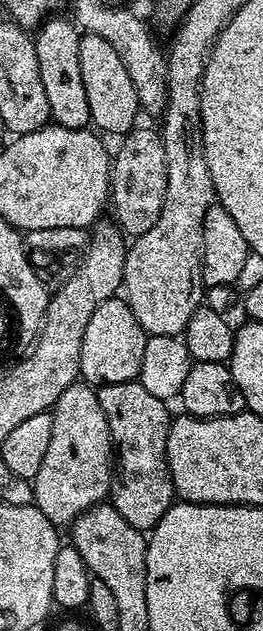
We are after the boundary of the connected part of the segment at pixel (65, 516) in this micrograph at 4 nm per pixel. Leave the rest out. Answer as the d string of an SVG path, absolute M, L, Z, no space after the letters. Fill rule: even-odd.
M78 379L74 381L63 395L53 404L51 410L51 439L47 446L47 455L43 464L39 466L39 475L33 477L33 504L52 525L58 527L72 526L79 515L83 515L93 505L102 504L110 496L109 483L115 472L115 458L113 455L113 440L111 431L107 427L107 415L103 415L103 407L99 407L97 389Z

